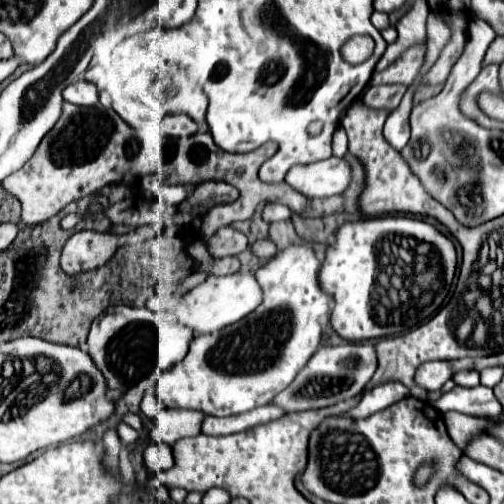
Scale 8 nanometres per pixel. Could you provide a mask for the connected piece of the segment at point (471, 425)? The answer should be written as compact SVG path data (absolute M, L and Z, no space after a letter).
M450 411L444 414L447 432L452 442L456 446L466 446L464 442L468 442L474 434L484 432L490 424L490 420L486 418L474 418L474 416L466 416L459 412Z

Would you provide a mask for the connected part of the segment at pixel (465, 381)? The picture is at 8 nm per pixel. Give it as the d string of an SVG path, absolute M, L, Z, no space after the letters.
M458 372L458 374L454 374L454 378L452 378L458 386L464 386L464 388L474 388L474 386L478 386L480 384L480 376L478 376L478 372Z

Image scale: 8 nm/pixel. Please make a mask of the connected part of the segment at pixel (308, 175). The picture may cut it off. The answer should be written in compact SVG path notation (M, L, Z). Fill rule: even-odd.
M328 158L304 166L292 166L286 182L308 198L328 198L342 194L352 182L352 168L344 158Z

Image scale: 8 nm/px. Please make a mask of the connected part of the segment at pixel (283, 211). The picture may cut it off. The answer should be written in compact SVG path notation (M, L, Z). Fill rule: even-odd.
M270 202L270 204L266 204L264 206L264 214L262 214L262 218L266 220L266 222L280 222L280 220L288 220L292 216L292 210L288 208L288 206L284 206L284 204L278 204L278 202Z

